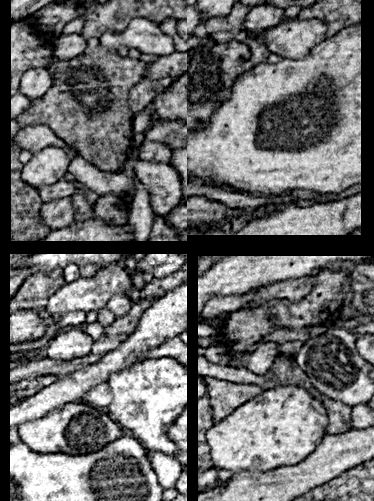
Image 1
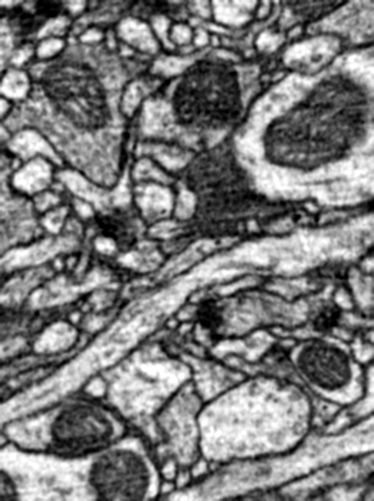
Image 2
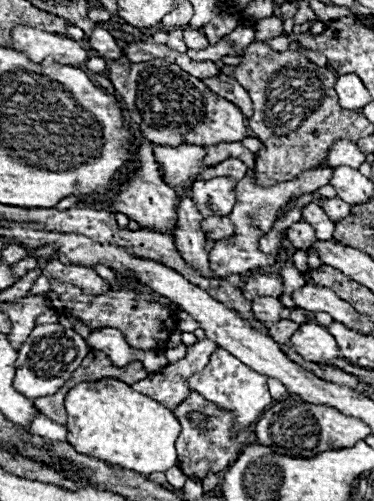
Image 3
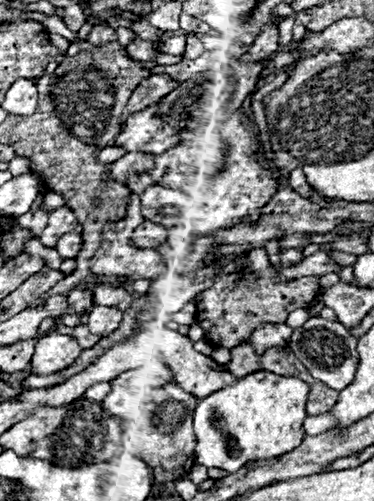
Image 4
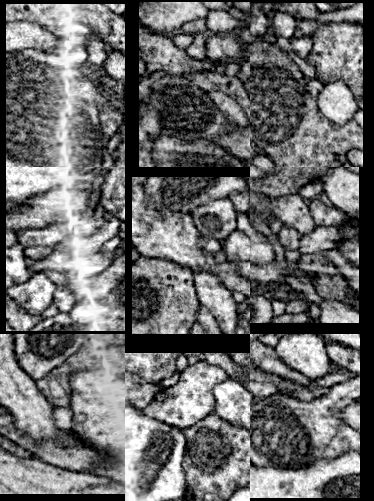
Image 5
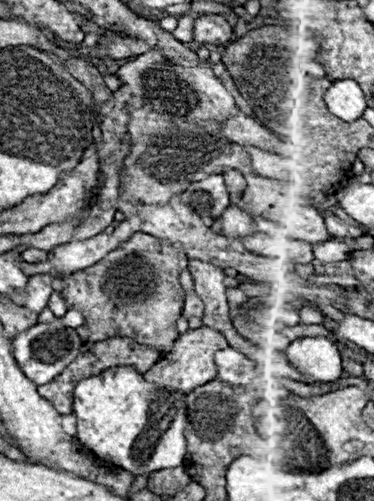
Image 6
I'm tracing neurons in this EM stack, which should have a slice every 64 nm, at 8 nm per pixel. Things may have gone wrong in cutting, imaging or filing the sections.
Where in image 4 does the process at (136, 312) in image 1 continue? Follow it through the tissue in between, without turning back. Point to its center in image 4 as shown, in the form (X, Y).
(87, 340)

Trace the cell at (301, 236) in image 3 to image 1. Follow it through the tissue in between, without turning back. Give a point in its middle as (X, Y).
(84, 209)

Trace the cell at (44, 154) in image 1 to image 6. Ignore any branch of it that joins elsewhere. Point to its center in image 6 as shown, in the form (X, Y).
(364, 204)

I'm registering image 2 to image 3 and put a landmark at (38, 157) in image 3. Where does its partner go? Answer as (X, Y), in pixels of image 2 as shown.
(332, 153)

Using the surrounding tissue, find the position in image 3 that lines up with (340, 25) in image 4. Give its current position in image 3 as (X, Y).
(35, 31)

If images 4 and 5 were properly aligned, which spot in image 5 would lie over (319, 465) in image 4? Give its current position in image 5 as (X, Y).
(54, 456)

